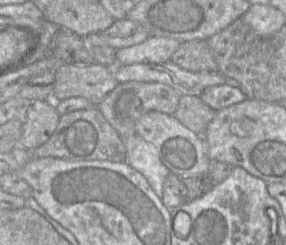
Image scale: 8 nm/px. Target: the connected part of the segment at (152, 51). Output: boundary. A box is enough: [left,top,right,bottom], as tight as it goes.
[115,36,181,65]

